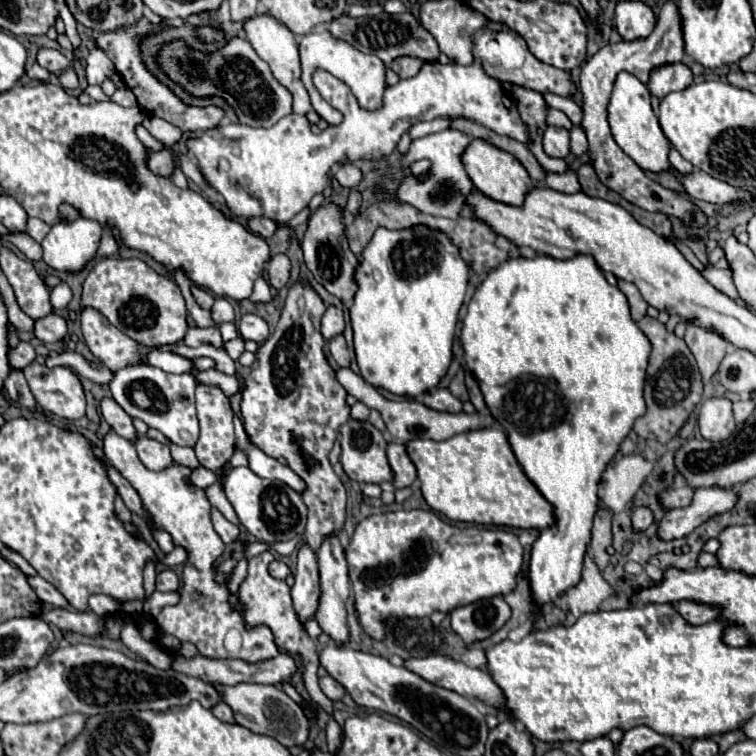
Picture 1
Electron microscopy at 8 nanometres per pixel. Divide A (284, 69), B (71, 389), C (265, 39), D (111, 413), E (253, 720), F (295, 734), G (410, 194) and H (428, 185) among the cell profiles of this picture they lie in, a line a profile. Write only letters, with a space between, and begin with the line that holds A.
A C
B
D
E F
G H

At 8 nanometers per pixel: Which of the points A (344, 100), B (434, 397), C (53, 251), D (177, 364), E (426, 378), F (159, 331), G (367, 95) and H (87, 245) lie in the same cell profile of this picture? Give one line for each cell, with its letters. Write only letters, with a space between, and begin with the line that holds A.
A
B
C H
D
E
F
G

